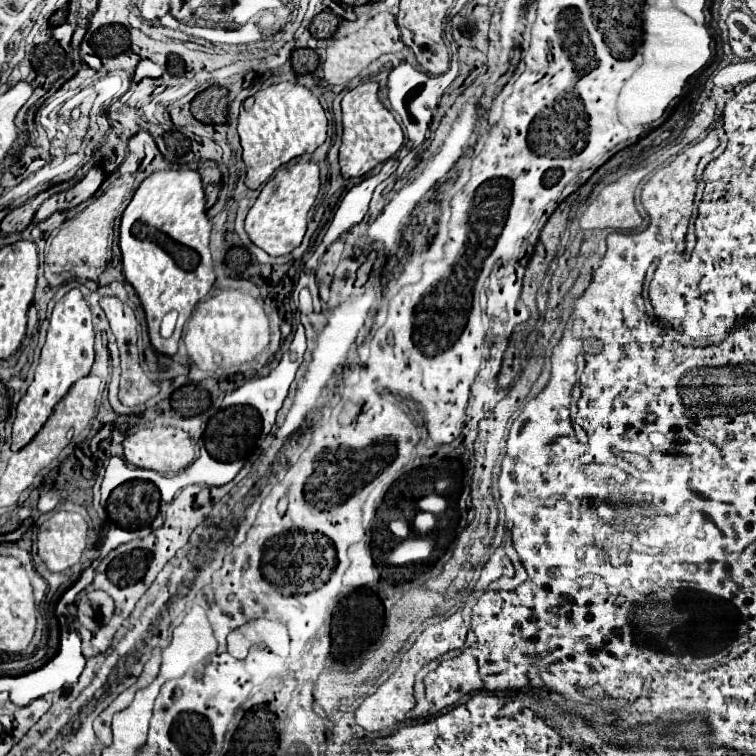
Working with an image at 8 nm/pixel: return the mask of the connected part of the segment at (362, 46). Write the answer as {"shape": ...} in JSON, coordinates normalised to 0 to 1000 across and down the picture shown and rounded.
{"shape":[[[500,17],[495,20],[476,41],[442,54],[434,62],[434,75],[429,81],[429,104],[437,112],[455,112],[476,99],[479,91],[484,91],[492,81],[497,81],[503,73],[511,70],[526,70],[534,65],[534,57],[529,54],[529,41],[524,36],[524,25],[519,17]]]}

